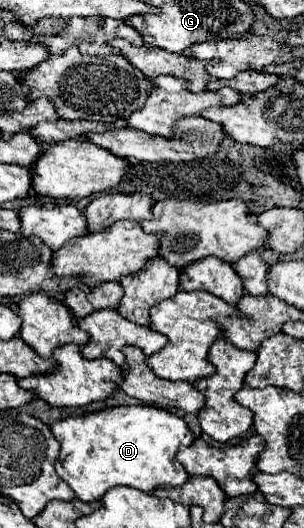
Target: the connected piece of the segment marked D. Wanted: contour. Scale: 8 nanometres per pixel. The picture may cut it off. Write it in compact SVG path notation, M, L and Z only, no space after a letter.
M112 406L52 422L50 430L60 442L56 474L70 484L78 500L100 500L102 494L114 486L154 492L158 486L180 486L188 480L184 466L176 460L176 450L190 446L194 434L182 418L162 408Z

